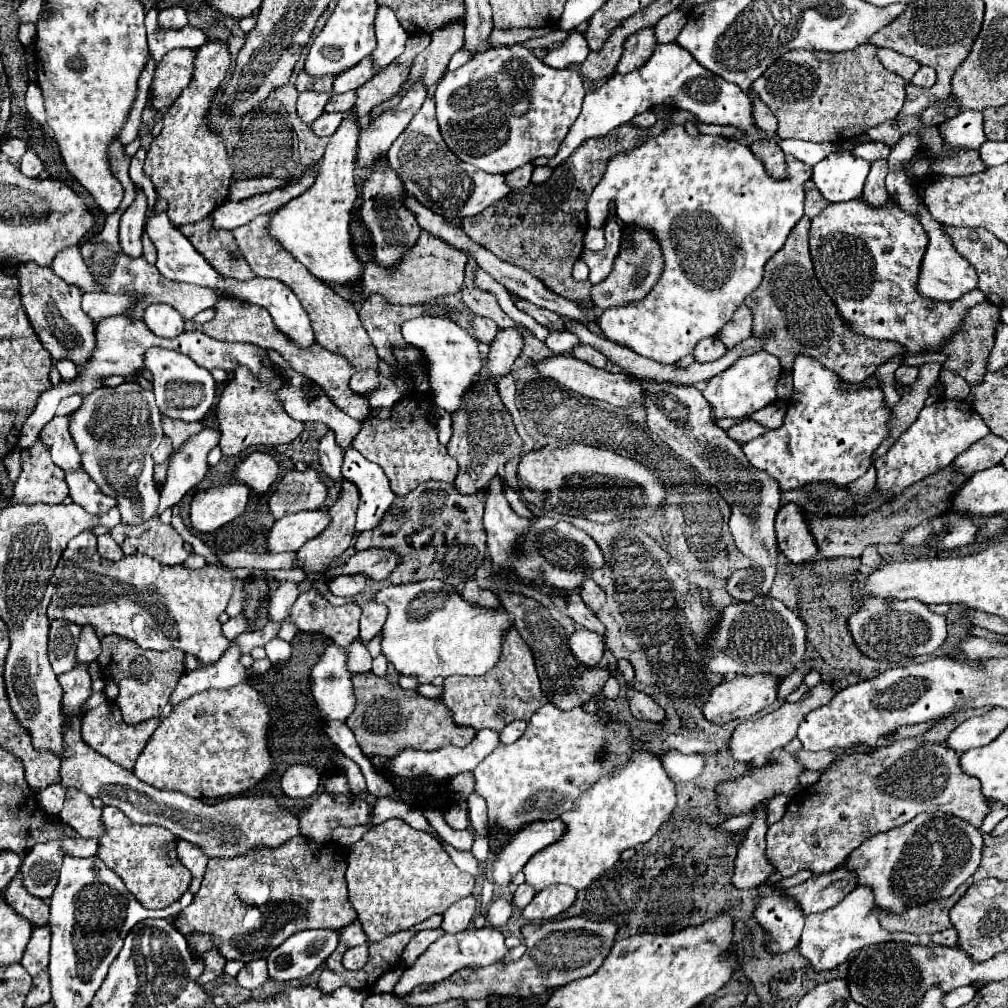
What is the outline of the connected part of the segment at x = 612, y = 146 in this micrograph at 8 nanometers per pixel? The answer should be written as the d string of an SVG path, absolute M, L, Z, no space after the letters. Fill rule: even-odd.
M676 109L670 113L666 121L656 121L656 125L648 129L624 123L616 127L612 135L590 137L566 161L554 167L550 179L544 183L544 195L526 203L520 195L514 201L510 201L510 193L506 199L486 207L482 213L474 217L464 217L462 229L472 241L496 253L502 261L522 267L534 277L538 277L550 291L572 301L588 299L592 285L590 281L574 281L572 265L580 257L580 241L586 233L586 201L592 195L592 189L600 183L606 165L614 155L634 151L648 139L654 139L666 129L670 129L670 125L686 125L686 119L690 119L694 125L700 123L696 117L686 115L686 111Z

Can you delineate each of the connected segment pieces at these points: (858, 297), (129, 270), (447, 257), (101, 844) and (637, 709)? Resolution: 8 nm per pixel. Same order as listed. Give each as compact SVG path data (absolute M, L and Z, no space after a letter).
M844 145L840 153L832 153L814 165L812 181L830 203L812 219L810 227L814 273L834 301L840 319L856 335L900 343L906 355L938 351L960 329L968 311L986 297L978 289L950 303L932 303L916 295L916 279L930 237L920 217L906 213L894 195L888 195L884 207L872 207L860 197L866 161L850 155L848 149L850 145Z
M120 205L114 213L110 213L106 217L106 223L102 227L100 233L96 233L92 239L88 239L80 251L82 251L82 257L90 269L90 273L96 277L98 283L104 285L104 291L106 293L136 293L136 295L146 295L148 299L144 303L140 303L140 307L134 307L134 311L130 313L132 319L142 319L144 315L144 307L148 303L168 303L172 305L174 309L178 309L178 313L184 317L184 319L192 319L196 313L212 307L216 301L218 301L218 295L216 291L208 289L208 287L198 287L198 285L188 285L188 283L178 283L178 281L170 281L170 279L164 279L160 275L160 271L150 265L144 257L128 257L124 255L124 251L120 249L120 243L118 243L118 221L122 217L122 211L124 211L124 205Z
M422 231L418 243L408 251L408 255L400 261L400 269L388 271L376 263L366 263L364 277L362 277L362 289L366 295L380 293L388 301L398 305L412 305L412 303L426 303L434 301L444 295L458 293L462 289L464 279L464 265L468 261L466 251L458 251L456 247L448 245L442 239L436 239L432 233Z
M104 807L102 809L104 833L98 839L98 857L116 871L128 891L146 907L146 909L164 909L178 901L190 887L192 875L180 863L176 855L178 839L156 825L134 825L120 809Z
M628 689L626 697L628 697L628 703L630 703L630 711L632 711L632 715L634 715L636 719L654 721L654 723L664 723L664 719L666 719L664 709L662 709L654 699L650 699L646 693Z

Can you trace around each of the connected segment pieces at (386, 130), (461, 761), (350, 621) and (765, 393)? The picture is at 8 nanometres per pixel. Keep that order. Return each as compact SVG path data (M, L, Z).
M412 87L412 91L404 95L404 99L400 101L400 105L396 105L396 109L386 111L384 115L380 115L380 119L362 125L358 141L358 161L356 161L360 171L372 169L376 157L388 153L390 145L408 127L410 119L422 107L424 99L426 99L426 89Z
M484 729L484 731L478 731L474 741L470 745L466 745L464 749L462 747L444 747L444 749L434 749L434 751L422 751L422 749L402 749L398 751L388 765L387 770L392 771L394 775L400 775L400 777L420 777L420 775L430 775L438 781L444 781L444 779L450 779L458 773L464 773L464 771L474 771L476 765L488 755L492 753L500 743L500 733L498 731L492 731L492 729Z
M310 587L300 593L286 621L292 621L298 631L318 633L332 639L340 647L348 647L354 641L360 641L360 615L362 609L358 605L336 607L318 589Z
M760 351L756 355L746 355L744 359L738 359L732 367L728 367L728 371L712 377L706 383L702 395L706 397L706 401L714 409L716 419L748 417L748 415L756 413L758 409L776 401L774 387L780 377L780 371L782 371L780 361L776 359L776 355L772 355L768 351Z

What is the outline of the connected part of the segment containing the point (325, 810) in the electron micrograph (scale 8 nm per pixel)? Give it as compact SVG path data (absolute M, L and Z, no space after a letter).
M322 793L310 807L300 809L296 817L302 835L316 839L316 843L326 843L332 837L332 829L338 825L368 825L368 811L370 805L366 805L364 801L344 799L344 795L332 797Z

